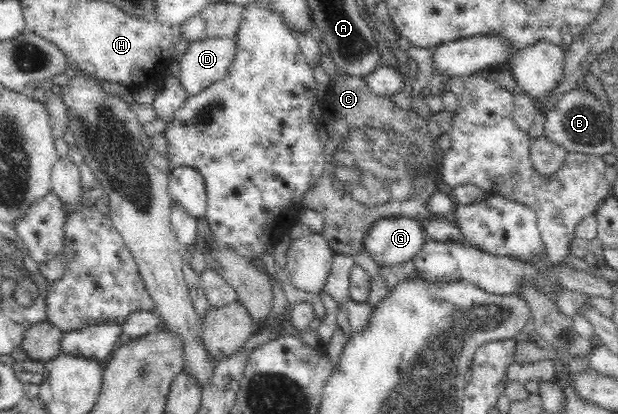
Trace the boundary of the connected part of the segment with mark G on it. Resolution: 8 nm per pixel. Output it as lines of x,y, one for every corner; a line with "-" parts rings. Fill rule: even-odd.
393,215
374,222
362,244
377,264
396,264
412,259
422,250
424,234
418,219

